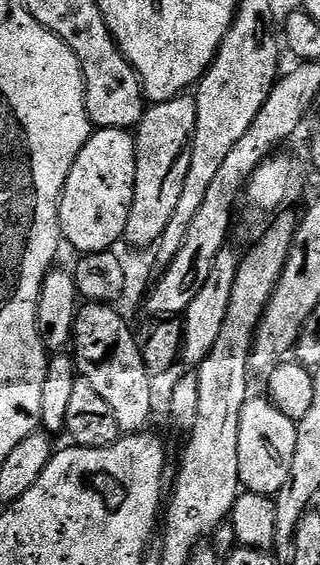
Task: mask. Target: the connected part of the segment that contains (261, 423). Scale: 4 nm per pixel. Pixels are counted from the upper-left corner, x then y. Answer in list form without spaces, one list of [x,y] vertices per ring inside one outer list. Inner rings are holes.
[[[249,396],[241,410],[237,461],[240,464],[239,484],[258,495],[277,496],[291,475],[296,454],[297,422],[287,417],[267,397]]]

